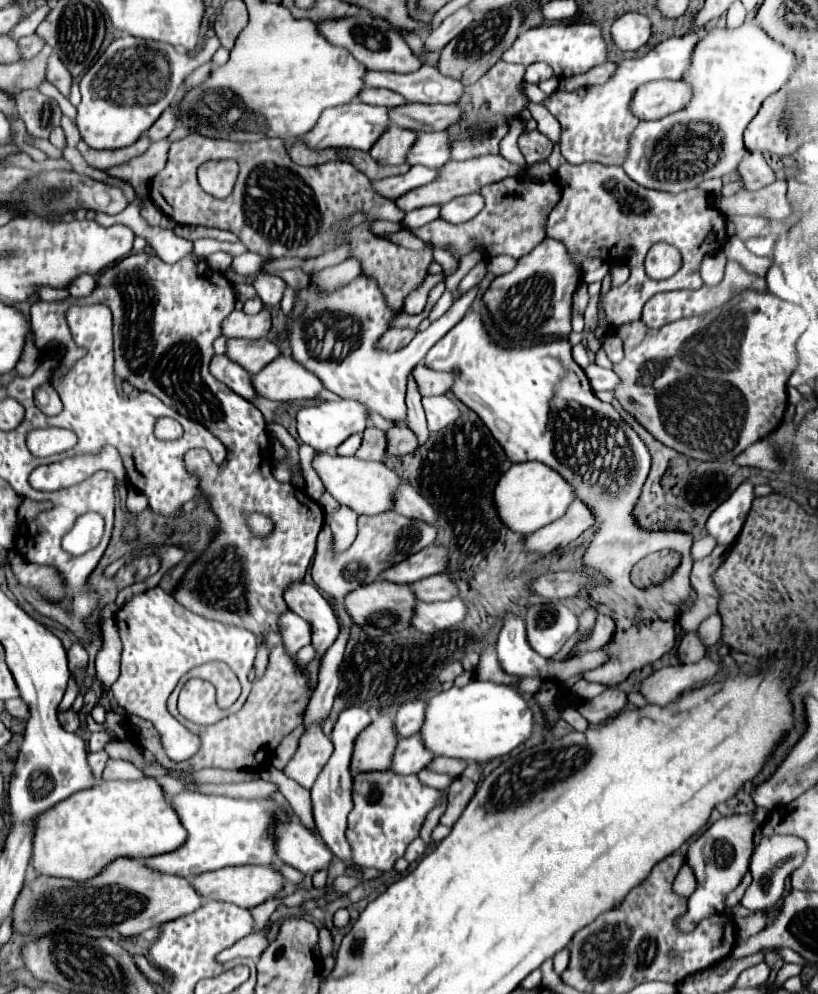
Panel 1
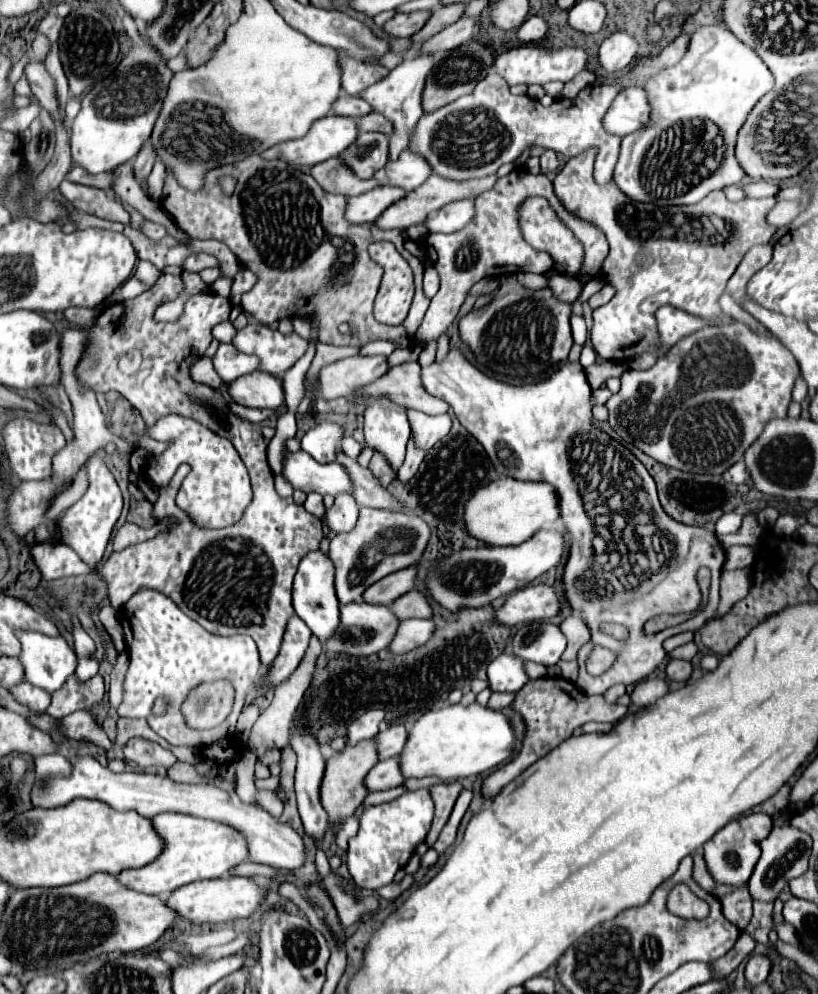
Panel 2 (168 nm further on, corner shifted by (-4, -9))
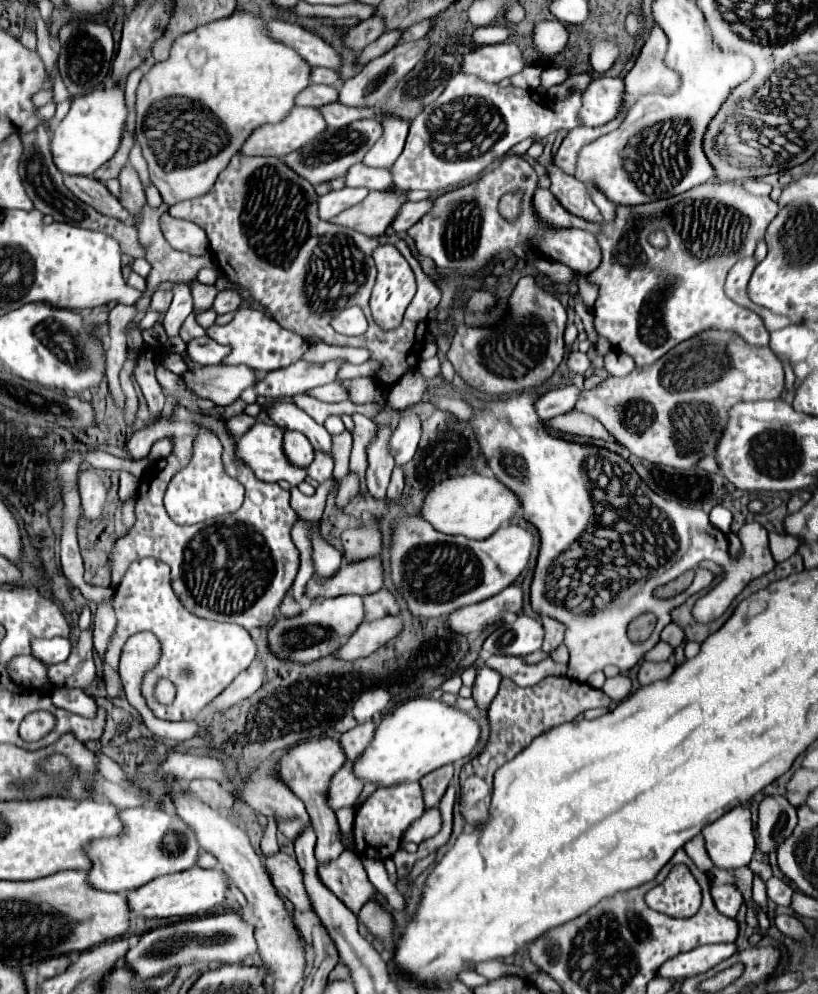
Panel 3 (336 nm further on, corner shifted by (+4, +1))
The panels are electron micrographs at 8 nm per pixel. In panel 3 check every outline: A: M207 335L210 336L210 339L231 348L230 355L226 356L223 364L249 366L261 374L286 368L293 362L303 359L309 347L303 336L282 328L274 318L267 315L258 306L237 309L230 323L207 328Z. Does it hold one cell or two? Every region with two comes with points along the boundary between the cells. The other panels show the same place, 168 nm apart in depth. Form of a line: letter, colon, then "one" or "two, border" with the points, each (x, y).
A: one

